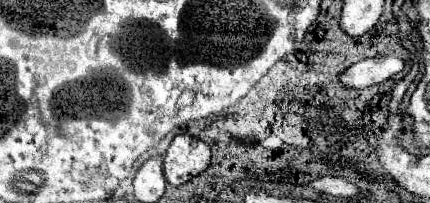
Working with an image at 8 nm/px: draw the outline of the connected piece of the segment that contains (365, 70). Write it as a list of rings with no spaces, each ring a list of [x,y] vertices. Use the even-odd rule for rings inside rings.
[[[395,55],[387,57],[371,57],[363,59],[351,67],[347,67],[341,75],[339,81],[347,89],[367,89],[371,85],[379,85],[387,79],[391,79],[395,73],[403,71],[403,61]]]

